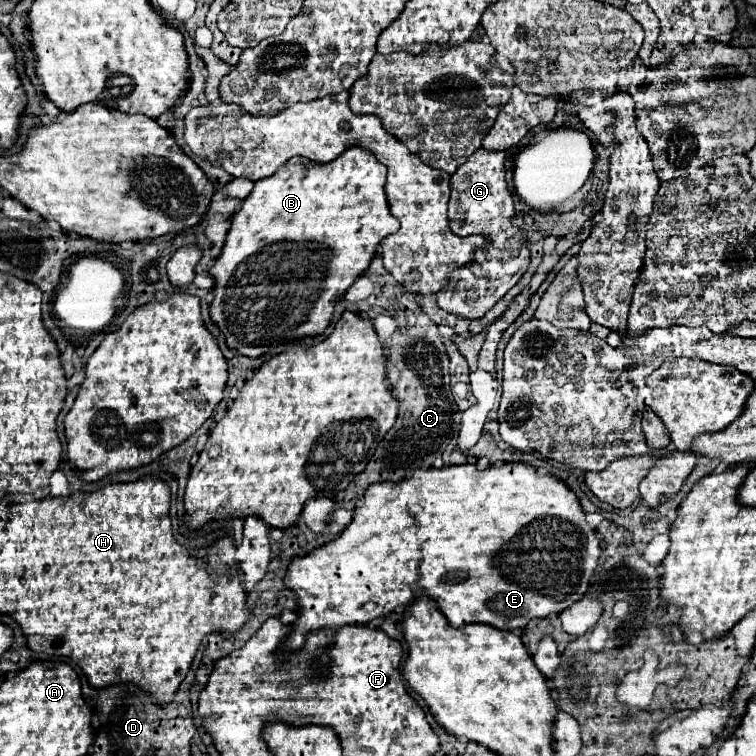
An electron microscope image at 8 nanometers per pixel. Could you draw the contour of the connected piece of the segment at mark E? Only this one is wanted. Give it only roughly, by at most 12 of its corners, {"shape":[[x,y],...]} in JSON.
{"shape":[[525,463],[369,485],[291,559],[319,629],[435,599],[523,629],[601,557],[577,495]]}

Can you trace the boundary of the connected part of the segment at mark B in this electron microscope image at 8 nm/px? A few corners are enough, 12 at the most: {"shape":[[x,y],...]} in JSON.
{"shape":[[369,149],[291,157],[231,219],[211,319],[321,335],[399,229]]}

